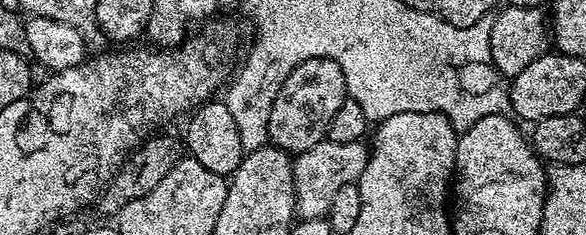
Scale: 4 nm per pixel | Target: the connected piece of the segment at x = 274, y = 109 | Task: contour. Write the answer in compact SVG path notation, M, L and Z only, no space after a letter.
M325 56L301 62L275 92L273 106L269 110L268 141L288 154L298 154L317 146L327 139L329 122L333 122L333 114L337 114L337 110L341 110L341 102L345 99L348 99L345 74L341 74L341 66L337 66L337 62L327 59Z

